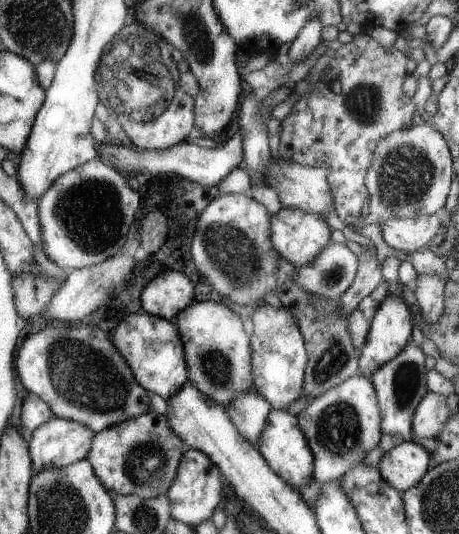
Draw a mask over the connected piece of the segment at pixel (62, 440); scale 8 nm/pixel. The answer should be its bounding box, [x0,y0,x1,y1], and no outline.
[31,416,94,473]

